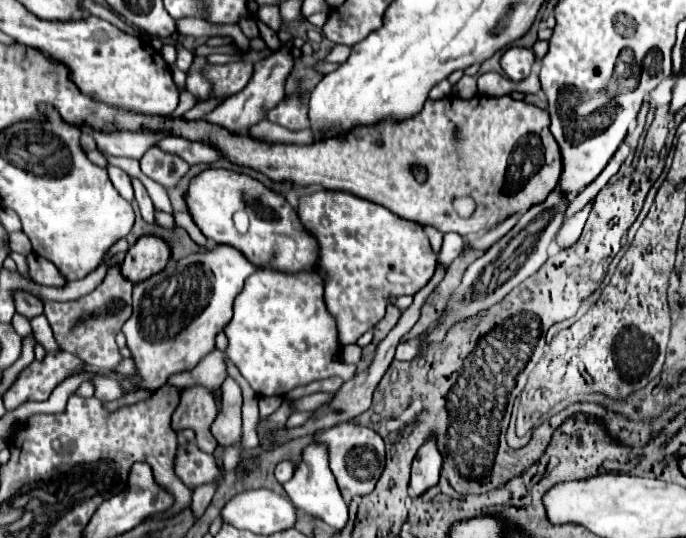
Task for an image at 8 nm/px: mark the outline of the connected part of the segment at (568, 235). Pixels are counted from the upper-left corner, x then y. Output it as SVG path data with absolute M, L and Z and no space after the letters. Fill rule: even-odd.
M594 200L562 225L556 235L556 242L561 249L568 248L578 241L593 204Z

